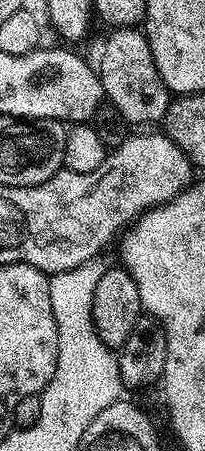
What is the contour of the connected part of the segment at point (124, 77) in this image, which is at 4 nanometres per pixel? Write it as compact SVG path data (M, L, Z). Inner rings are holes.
M114 28L109 33L102 46L102 59L96 62L105 101L118 110L127 124L161 123L170 108L172 95L164 80L160 80L160 72L156 72L156 60L152 60L152 48L145 33L138 28Z

